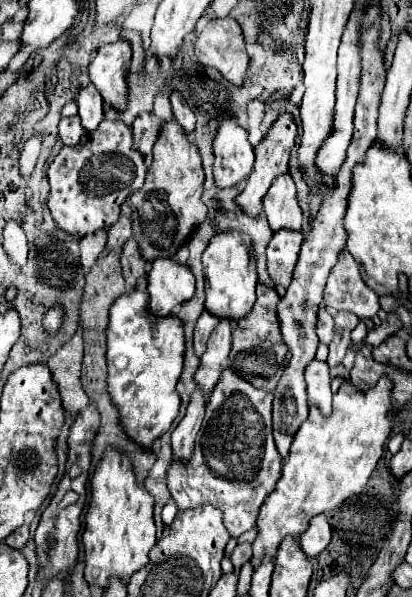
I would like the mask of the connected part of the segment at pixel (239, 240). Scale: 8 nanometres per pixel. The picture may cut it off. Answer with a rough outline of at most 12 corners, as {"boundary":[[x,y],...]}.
{"boundary":[[212,236],[204,308],[242,320],[256,302],[248,236]]}

